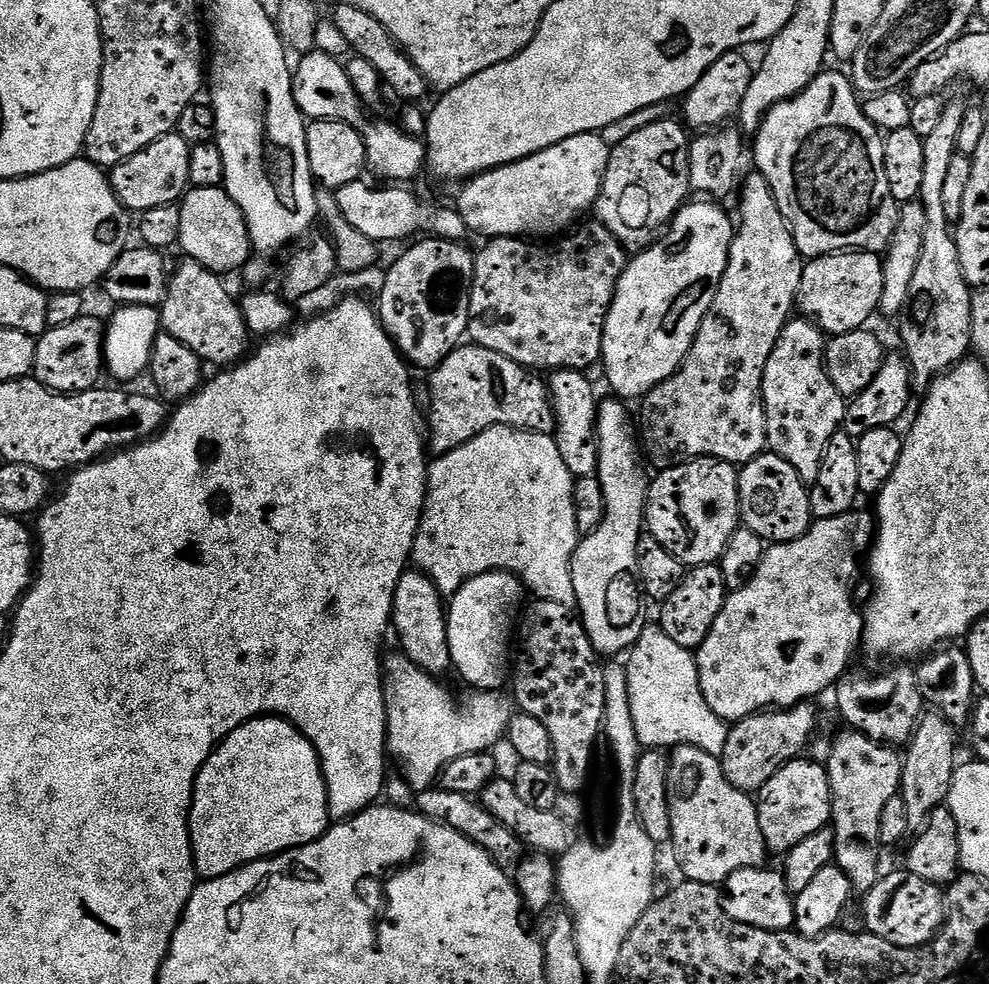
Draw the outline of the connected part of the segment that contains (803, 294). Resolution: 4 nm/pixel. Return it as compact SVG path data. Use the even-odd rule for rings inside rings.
M849 250L847 252L832 252L828 256L818 256L809 259L802 270L802 282L798 286L796 303L798 312L803 319L811 324L817 324L821 332L829 337L841 336L847 332L859 332L873 315L877 315L882 298L882 270L884 261L877 253Z

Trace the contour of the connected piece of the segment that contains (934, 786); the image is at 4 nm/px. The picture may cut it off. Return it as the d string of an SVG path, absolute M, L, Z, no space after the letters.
M925 711L913 730L913 736L906 745L902 759L902 778L899 796L906 802L909 829L919 830L928 822L928 816L947 801L952 789L952 779L956 773L957 725L944 717L939 711Z

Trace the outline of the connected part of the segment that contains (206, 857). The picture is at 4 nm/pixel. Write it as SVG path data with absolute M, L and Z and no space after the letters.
M258 716L256 719L238 726L212 751L196 779L192 795L192 809L188 815L188 829L192 839L192 861L196 867L196 875L201 881L222 878L226 874L236 872L239 868L245 868L248 864L259 860L269 860L272 856L280 856L284 852L306 846L318 838L322 838L329 827L328 787L324 781L324 767L320 764L320 755L317 754L314 745L283 716Z

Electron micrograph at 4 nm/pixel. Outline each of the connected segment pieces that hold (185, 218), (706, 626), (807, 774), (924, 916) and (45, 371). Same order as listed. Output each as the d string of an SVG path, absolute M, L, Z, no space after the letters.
M223 187L192 188L184 193L179 206L182 214L179 251L184 251L183 255L187 259L206 266L211 272L239 273L248 263L253 247L242 210L238 210L230 194Z
M719 563L689 567L678 585L678 590L674 590L674 594L670 594L670 598L666 598L659 605L659 631L668 635L673 642L678 642L678 646L698 650L702 642L706 642L714 622L724 615L724 603L729 595L726 578L722 578Z
M809 758L791 760L760 788L756 809L758 826L762 826L762 838L769 853L787 854L798 842L818 834L818 830L829 827L832 818L832 795L828 781L828 769L823 763L815 764Z
M906 870L881 875L876 885L863 897L864 924L875 939L898 949L920 948L930 944L944 925L946 909L941 885L926 882Z
M85 314L74 318L74 322L66 322L66 326L54 326L43 332L37 339L34 350L34 366L32 376L51 392L71 394L73 392L89 392L101 383L100 371L105 371L104 334L105 321L96 316Z

